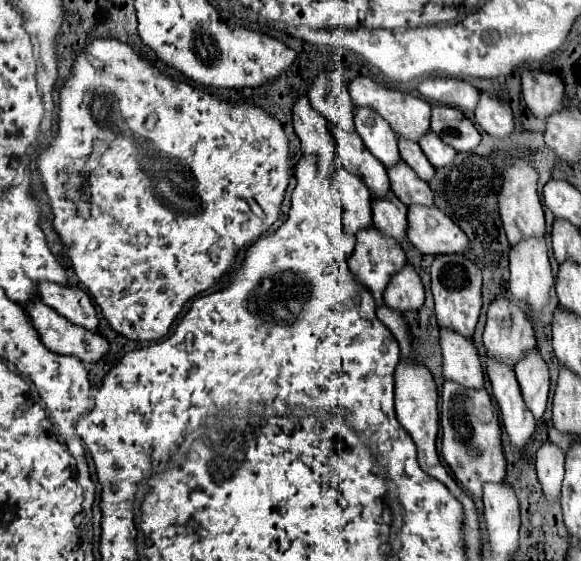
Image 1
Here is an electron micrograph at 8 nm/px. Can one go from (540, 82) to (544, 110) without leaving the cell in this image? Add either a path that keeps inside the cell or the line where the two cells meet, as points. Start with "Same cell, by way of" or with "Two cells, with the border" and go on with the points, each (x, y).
Same cell, by way of (547, 95)

